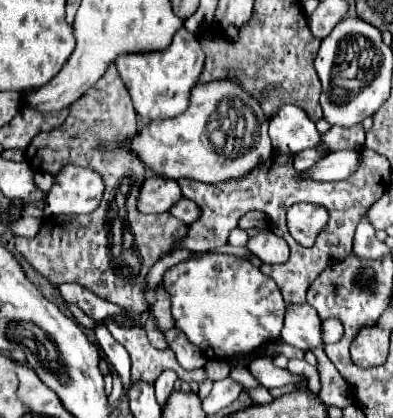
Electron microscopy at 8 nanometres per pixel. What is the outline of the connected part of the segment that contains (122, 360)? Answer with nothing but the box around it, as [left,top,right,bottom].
[94,321,131,395]

